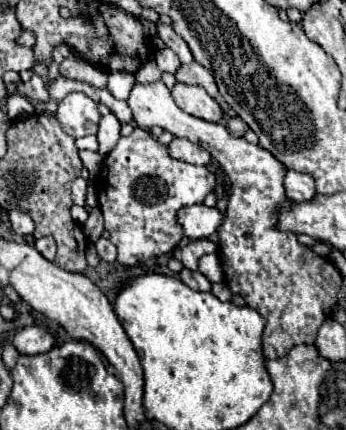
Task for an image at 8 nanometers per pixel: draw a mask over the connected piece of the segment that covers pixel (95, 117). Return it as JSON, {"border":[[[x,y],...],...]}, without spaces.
{"border":[[[68,93],[58,103],[56,119],[68,135],[84,137],[98,131],[100,113],[96,109],[96,103],[84,93]]]}

